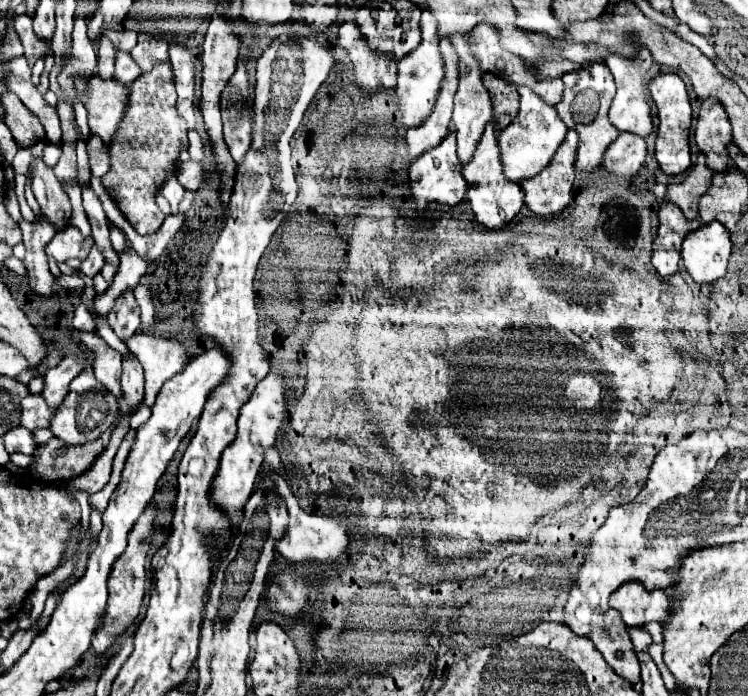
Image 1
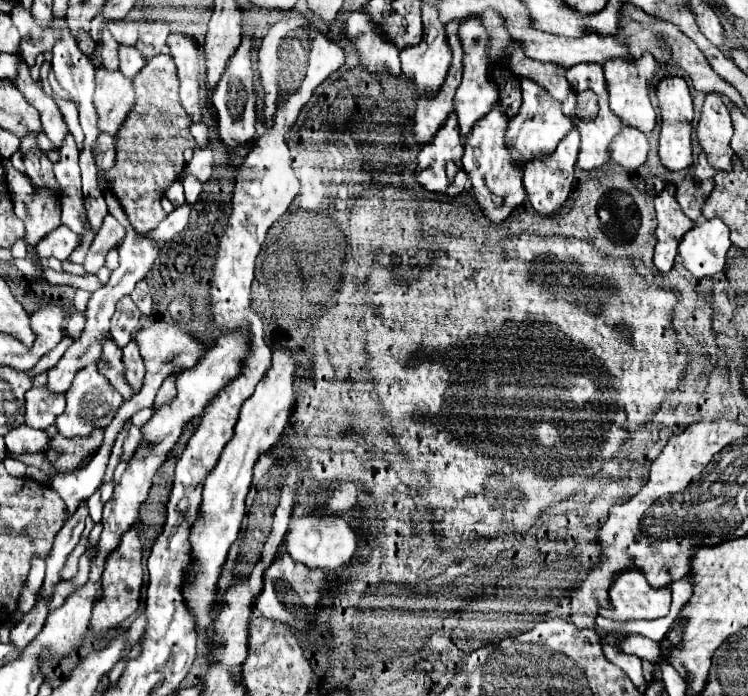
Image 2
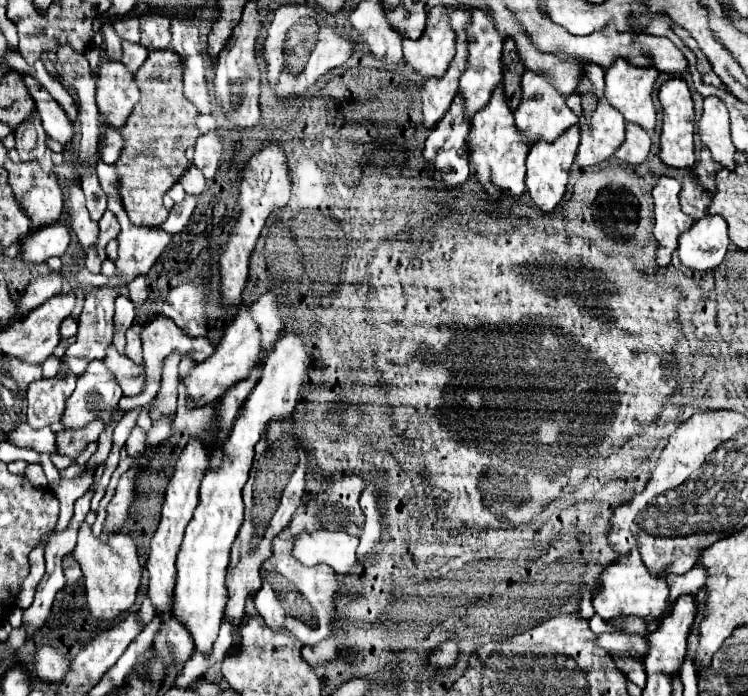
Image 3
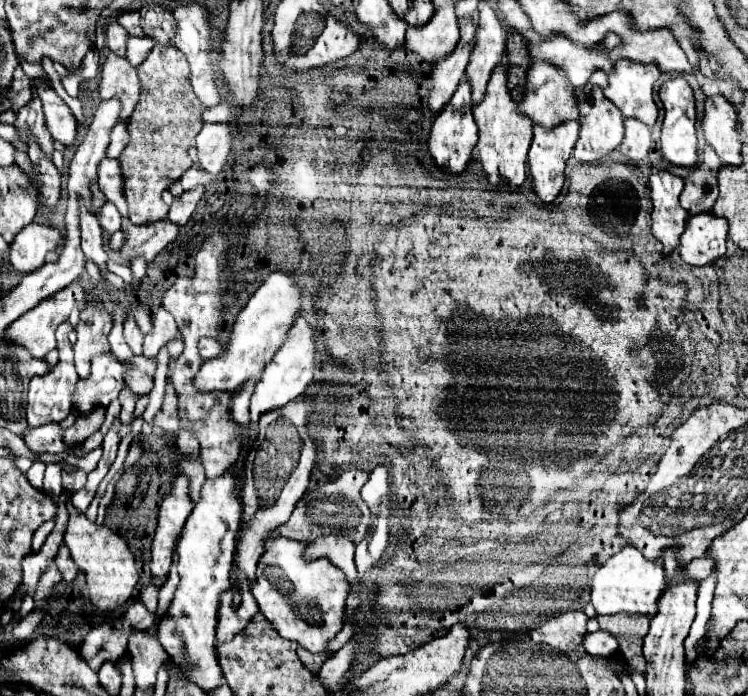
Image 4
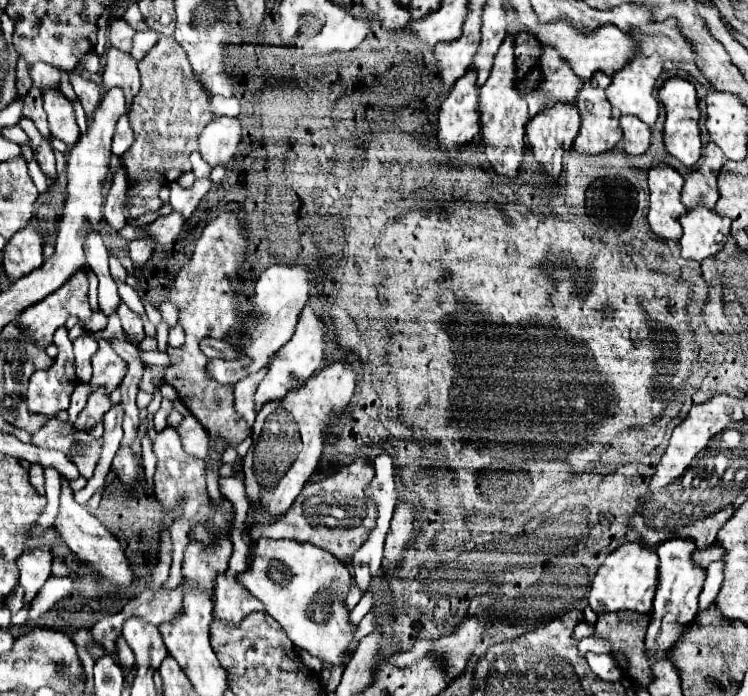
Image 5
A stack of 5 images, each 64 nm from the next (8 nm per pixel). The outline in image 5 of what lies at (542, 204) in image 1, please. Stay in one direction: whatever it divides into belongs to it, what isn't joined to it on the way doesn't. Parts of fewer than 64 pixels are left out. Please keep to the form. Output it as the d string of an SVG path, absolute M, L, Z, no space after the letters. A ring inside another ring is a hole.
M572 104L544 108L528 122L528 144L536 152L536 162L552 176L560 174L562 154L572 146L578 128L580 116Z

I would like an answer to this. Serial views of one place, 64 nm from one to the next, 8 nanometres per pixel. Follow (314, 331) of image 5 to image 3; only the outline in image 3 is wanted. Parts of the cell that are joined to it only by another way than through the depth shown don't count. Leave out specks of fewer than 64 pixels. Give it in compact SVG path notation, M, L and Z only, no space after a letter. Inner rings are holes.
M284 332L284 336L276 342L276 348L264 360L262 378L244 402L244 414L236 418L232 432L224 442L224 464L218 470L206 472L202 478L200 500L190 524L186 526L186 534L176 560L178 578L172 616L184 622L184 628L188 628L188 634L196 644L196 652L202 652L206 656L212 652L212 644L224 618L224 604L228 602L226 570L230 564L230 546L236 540L244 518L242 488L248 480L254 446L262 438L264 428L270 420L282 420L296 408L304 378L310 370L310 362L312 358L308 354L308 348L304 346L304 338L298 332Z

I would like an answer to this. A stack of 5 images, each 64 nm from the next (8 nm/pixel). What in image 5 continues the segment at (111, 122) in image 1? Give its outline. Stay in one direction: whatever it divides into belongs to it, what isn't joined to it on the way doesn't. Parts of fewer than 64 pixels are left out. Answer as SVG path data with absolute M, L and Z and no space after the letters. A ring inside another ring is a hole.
M110 48L106 54L106 64L104 64L104 74L102 74L104 86L120 86L124 90L126 102L132 100L132 96L140 88L140 76L136 68L136 60L118 48Z

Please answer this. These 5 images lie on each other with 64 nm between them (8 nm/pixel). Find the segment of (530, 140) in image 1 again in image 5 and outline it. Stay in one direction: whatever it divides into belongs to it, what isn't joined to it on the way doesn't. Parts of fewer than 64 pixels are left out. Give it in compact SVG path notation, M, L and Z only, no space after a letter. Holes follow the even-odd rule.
M544 48L540 56L540 68L544 72L544 80L538 88L540 92L536 92L540 108L552 106L556 102L574 104L574 98L582 88L582 80L576 74L572 74L570 64L558 58L558 52L554 48Z

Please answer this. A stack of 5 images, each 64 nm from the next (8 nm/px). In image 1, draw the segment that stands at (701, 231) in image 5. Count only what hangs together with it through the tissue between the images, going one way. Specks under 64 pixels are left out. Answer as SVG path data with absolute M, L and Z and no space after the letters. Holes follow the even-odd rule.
M720 222L702 224L682 242L682 262L696 284L712 284L726 274L732 242Z

